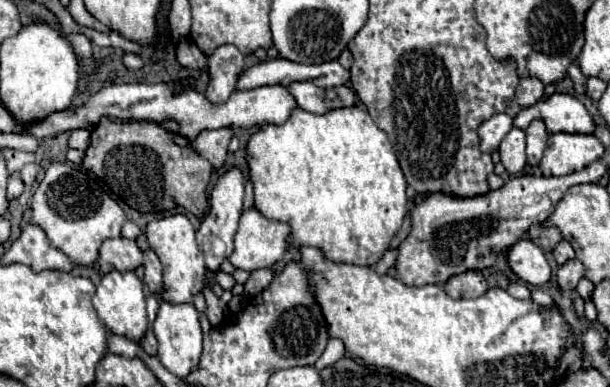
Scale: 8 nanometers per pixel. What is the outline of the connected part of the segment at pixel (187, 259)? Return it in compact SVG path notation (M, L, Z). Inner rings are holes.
M175 214L157 222L149 222L145 236L151 250L159 256L163 264L163 290L157 292L159 300L165 300L171 304L191 304L193 296L203 292L207 268L203 262L203 254L197 248L195 230L189 218L183 214Z

